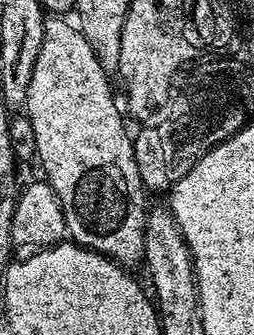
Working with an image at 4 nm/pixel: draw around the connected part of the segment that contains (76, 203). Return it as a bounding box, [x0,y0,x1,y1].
[26,16,146,268]

